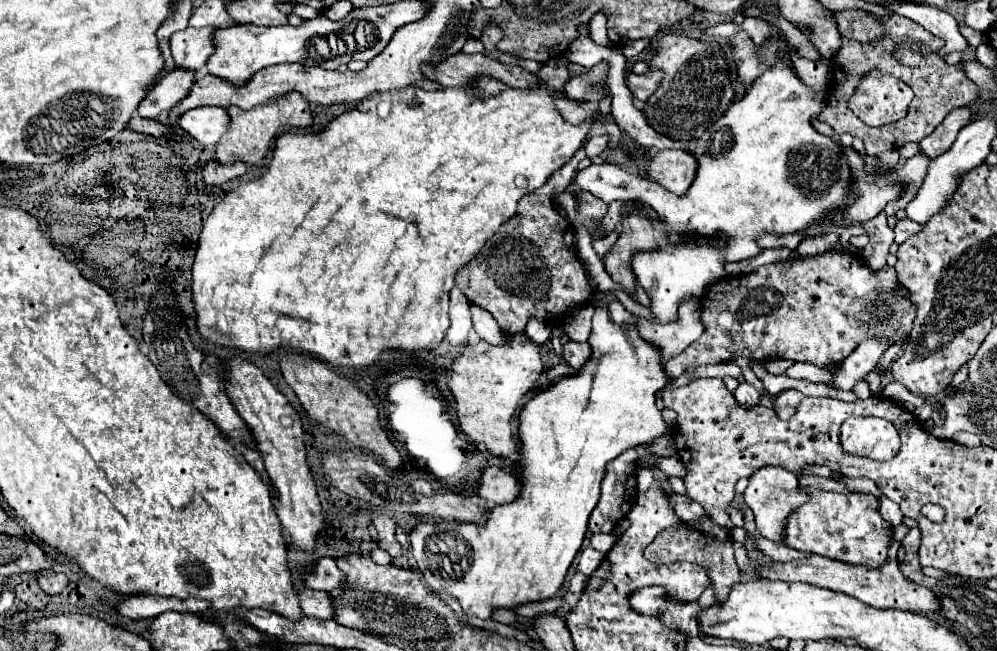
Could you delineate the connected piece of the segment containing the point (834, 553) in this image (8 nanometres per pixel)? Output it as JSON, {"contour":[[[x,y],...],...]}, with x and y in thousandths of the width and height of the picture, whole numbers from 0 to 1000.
{"contour":[[[802,748],[802,754],[810,757],[812,767],[794,785],[786,813],[786,837],[875,874],[889,865],[897,816],[881,788],[881,770],[877,760],[843,760],[820,748]]]}

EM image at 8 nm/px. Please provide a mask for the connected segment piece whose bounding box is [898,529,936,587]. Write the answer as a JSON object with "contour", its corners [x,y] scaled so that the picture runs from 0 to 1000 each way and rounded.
{"contour":[[[913,813],[913,819],[905,828],[903,843],[901,843],[903,877],[915,896],[921,896],[921,899],[927,899],[927,902],[937,902],[939,889],[933,889],[925,880],[925,871],[921,865],[921,840],[923,840],[923,813]]]}

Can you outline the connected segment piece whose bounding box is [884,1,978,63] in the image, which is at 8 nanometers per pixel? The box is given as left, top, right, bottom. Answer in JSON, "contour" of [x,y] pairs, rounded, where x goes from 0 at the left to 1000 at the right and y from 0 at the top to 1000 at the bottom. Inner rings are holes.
{"contour":[[[893,2],[887,8],[891,17],[907,23],[919,35],[923,35],[927,45],[935,48],[935,54],[943,57],[949,63],[949,69],[943,75],[943,84],[949,84],[951,78],[963,78],[965,81],[965,97],[969,94],[981,94],[979,81],[971,81],[971,63],[963,54],[961,48],[961,35],[959,29],[941,14],[941,11],[933,11],[927,5],[915,5],[915,2]]]}

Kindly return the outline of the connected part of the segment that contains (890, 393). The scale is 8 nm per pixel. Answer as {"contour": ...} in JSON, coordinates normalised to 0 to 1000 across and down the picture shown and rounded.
{"contour":[[[895,587],[885,599],[885,608],[898,619],[911,619],[923,625],[928,616],[921,608],[915,607],[909,594],[902,587]]]}

